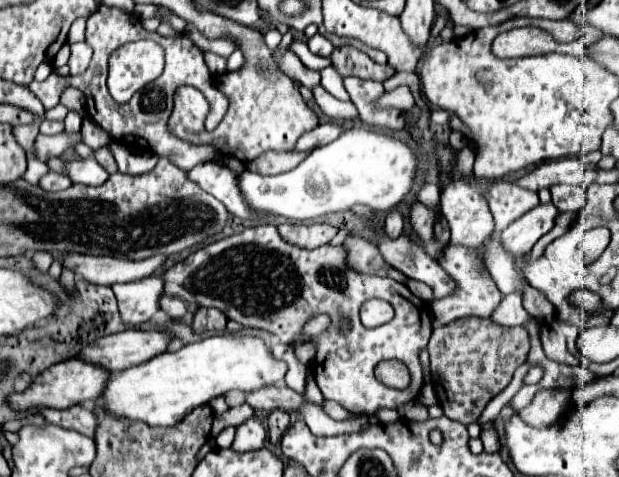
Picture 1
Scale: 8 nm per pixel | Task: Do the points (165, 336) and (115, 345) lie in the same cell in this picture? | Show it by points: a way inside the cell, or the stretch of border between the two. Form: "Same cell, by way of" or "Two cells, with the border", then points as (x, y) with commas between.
Same cell, by way of (155, 344)

